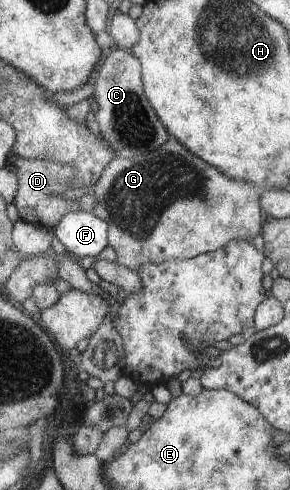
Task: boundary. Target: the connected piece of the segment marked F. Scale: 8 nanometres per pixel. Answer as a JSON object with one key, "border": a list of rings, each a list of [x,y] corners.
{"border":[[[80,210],[67,213],[52,231],[53,235],[64,245],[66,253],[80,260],[84,256],[96,257],[97,254],[104,250],[104,247],[108,245],[107,228],[107,222],[104,222],[103,219],[92,213]]]}

